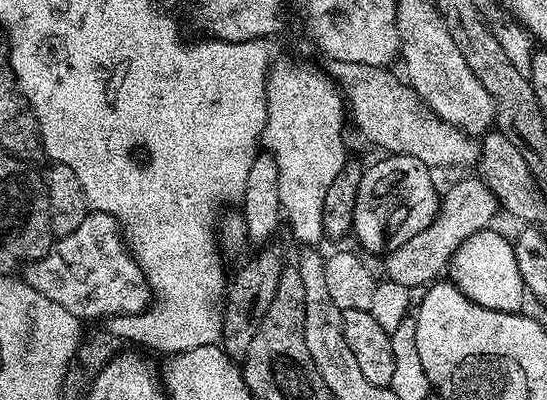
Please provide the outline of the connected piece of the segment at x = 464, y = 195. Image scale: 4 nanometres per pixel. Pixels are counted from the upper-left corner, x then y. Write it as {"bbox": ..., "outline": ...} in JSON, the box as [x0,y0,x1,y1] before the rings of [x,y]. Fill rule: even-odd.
{"bbox":[386,178,499,289],"outline":[[[485,178],[462,179],[459,183],[451,185],[440,199],[438,216],[428,229],[416,233],[404,245],[397,247],[395,251],[389,252],[386,259],[386,279],[396,281],[396,285],[404,285],[411,289],[425,288],[435,282],[438,275],[447,270],[455,252],[468,237],[472,237],[477,231],[485,231],[491,226],[494,214],[499,214],[498,199],[487,185]]]}

